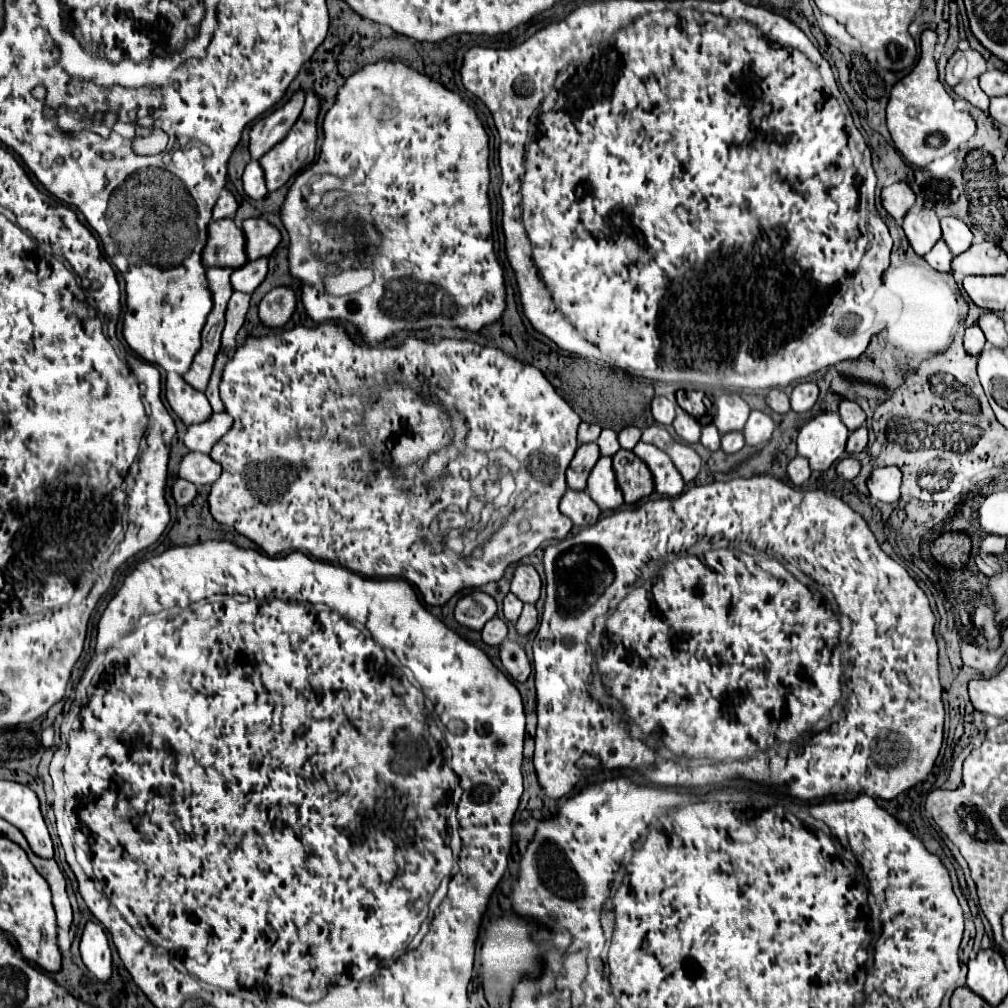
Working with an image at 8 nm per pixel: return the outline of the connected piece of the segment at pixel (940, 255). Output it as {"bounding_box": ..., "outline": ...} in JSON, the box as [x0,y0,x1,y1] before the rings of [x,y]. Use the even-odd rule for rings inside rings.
{"bounding_box":[924,241,952,273],"outline":[[[938,241],[936,243],[936,247],[928,253],[928,255],[924,255],[924,259],[936,269],[936,271],[940,271],[940,273],[952,273],[952,253],[950,253],[950,249],[946,247],[946,243],[944,241]]]}

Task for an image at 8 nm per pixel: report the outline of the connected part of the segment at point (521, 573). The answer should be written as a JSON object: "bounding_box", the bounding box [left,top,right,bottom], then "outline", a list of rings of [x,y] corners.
{"bounding_box":[512,565,540,603],"outline":[[[518,565],[512,577],[512,593],[524,603],[536,603],[540,597],[540,575],[532,565]]]}

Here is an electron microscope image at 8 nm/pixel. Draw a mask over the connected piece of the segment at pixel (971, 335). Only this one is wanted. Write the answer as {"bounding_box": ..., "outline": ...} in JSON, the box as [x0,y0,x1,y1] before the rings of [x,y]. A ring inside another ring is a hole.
{"bounding_box":[964,327,984,357],"outline":[[[968,327],[966,329],[966,333],[964,333],[964,349],[970,353],[970,355],[974,355],[974,357],[978,357],[980,353],[982,353],[982,349],[984,349],[984,333],[982,333],[982,329],[980,327]]]}

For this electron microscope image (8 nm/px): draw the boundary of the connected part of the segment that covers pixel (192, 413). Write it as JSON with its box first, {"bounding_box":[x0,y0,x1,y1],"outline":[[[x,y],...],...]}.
{"bounding_box":[166,373,212,427],"outline":[[[168,373],[166,377],[166,401],[186,427],[192,423],[204,423],[212,415],[206,395],[192,389],[178,373]]]}

